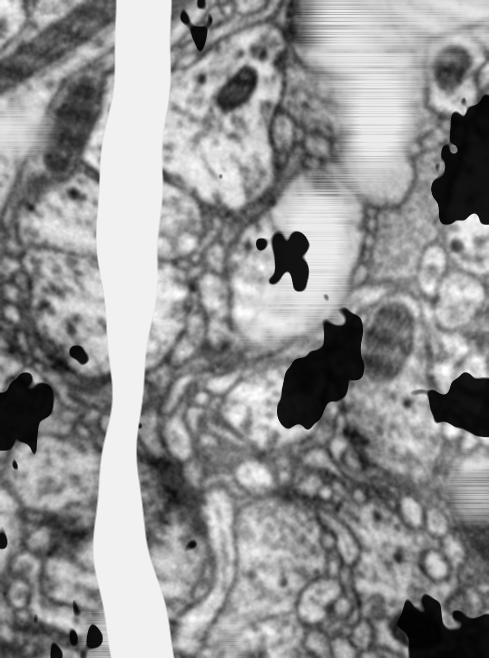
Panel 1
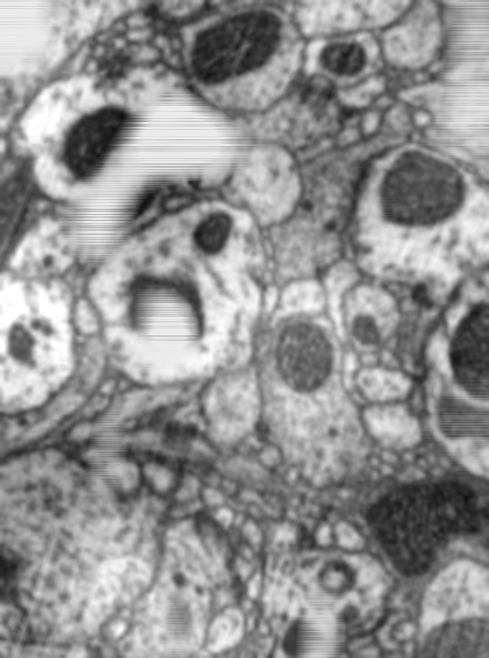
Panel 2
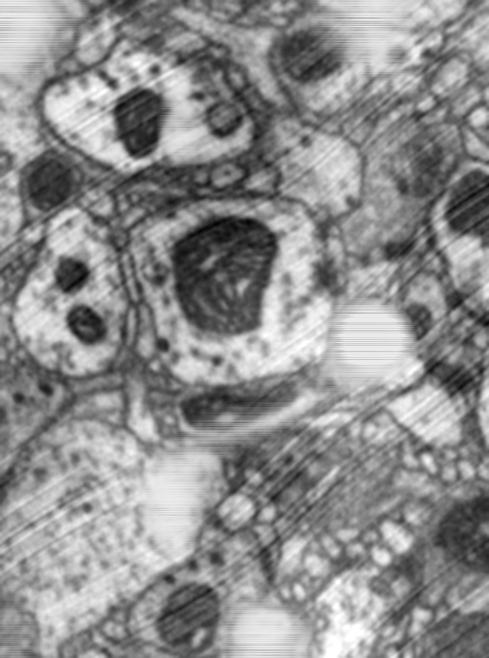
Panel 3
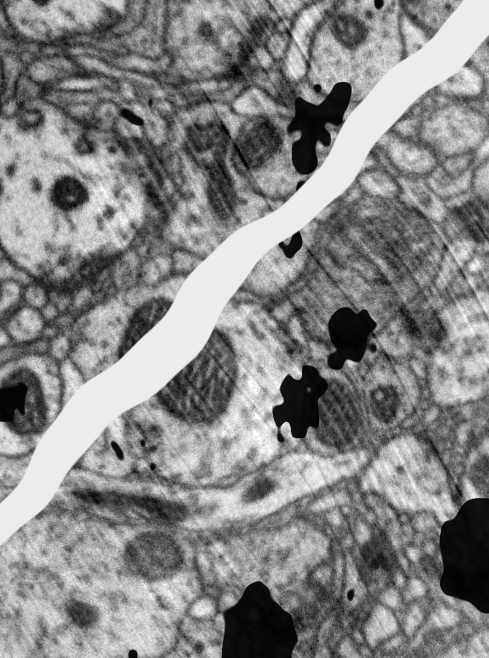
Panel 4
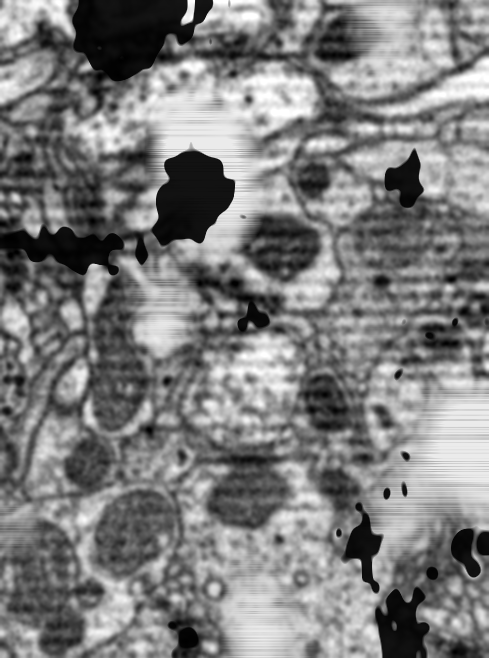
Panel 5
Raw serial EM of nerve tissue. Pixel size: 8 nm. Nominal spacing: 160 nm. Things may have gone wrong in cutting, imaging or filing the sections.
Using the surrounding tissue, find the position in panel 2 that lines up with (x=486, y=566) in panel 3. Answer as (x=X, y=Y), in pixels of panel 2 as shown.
(x=464, y=566)

